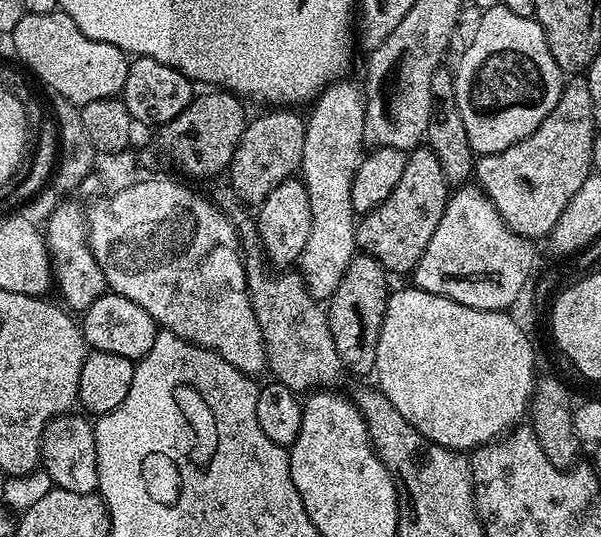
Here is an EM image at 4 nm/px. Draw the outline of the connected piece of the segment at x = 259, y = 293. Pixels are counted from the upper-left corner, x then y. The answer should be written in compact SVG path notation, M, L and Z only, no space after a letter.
M253 217L237 219L236 229L246 263L246 289L250 292L252 308L256 312L256 320L264 336L266 364L269 373L274 373L273 381L286 385L288 389L295 392L302 392L302 390L314 392L319 388L337 387L338 373L343 373L344 367L336 352L336 343L332 341L332 332L328 328L323 303L310 294L301 273L290 268L271 268L268 265L268 259L262 253L258 240L258 223Z

